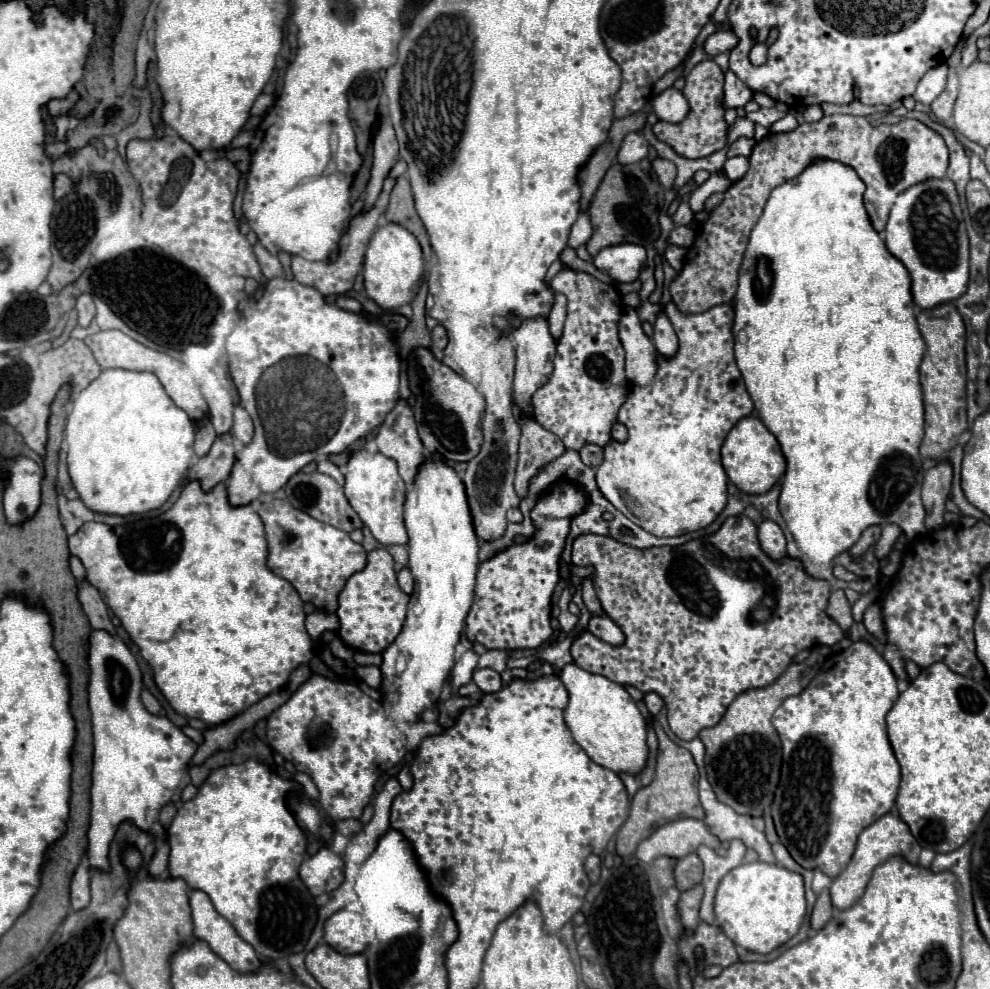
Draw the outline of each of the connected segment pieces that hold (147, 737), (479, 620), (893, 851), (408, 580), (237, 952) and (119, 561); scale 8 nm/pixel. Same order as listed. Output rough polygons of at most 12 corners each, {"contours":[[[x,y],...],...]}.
{"contours":[[[88,638],[88,860],[190,782],[196,742],[140,702],[122,640]],[[568,480],[540,494],[536,528],[480,562],[468,640],[538,648],[572,516]],[[896,812],[862,830],[850,864],[832,880],[832,904],[850,908],[878,864],[920,844]],[[408,568],[398,572],[398,584],[406,594],[414,590],[414,578]],[[190,890],[194,936],[240,972],[260,958],[208,894]],[[184,486],[68,538],[170,706],[220,724],[314,644],[252,506]]]}

